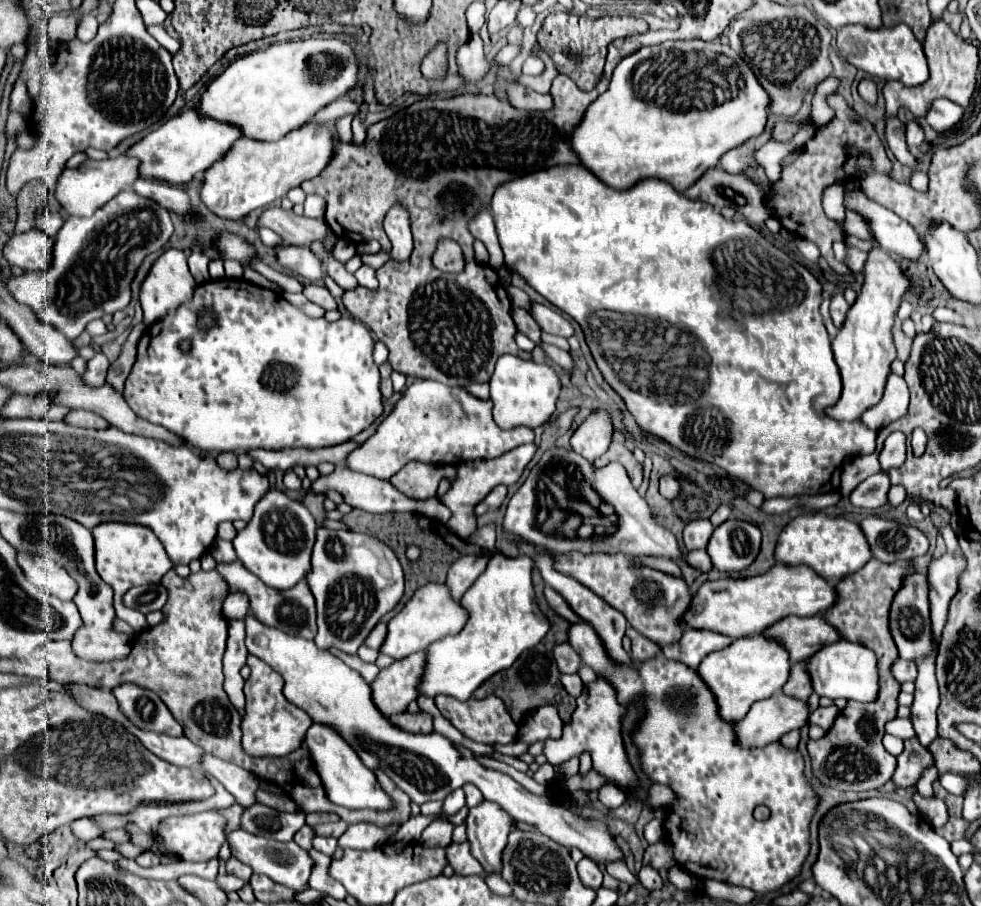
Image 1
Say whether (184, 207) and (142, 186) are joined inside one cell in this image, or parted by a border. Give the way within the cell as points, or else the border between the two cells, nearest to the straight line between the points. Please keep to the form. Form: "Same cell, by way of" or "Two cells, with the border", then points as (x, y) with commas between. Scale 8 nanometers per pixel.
Same cell, by way of (163, 193)

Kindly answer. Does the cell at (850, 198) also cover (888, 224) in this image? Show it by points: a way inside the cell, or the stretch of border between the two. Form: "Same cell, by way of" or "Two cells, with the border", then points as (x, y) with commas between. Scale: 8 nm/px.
Same cell, by way of (871, 211)

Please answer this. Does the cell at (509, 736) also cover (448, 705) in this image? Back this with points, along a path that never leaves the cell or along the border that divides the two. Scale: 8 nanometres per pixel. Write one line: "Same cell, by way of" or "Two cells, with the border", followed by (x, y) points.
Same cell, by way of (482, 729), (472, 724), (466, 714)

